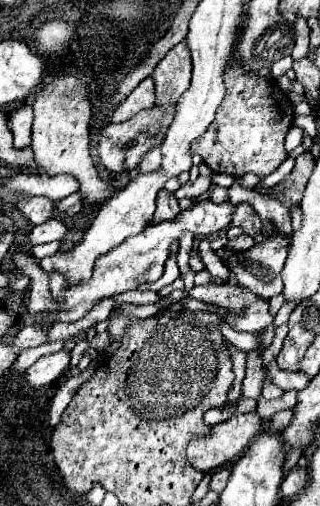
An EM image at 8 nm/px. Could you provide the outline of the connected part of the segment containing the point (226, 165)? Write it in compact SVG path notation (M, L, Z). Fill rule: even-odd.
M228 66L224 72L226 96L216 110L216 120L202 138L194 142L192 152L202 156L212 172L224 172L240 178L248 172L258 176L272 174L284 160L284 138L294 120L294 106L274 80L248 74L242 66Z

